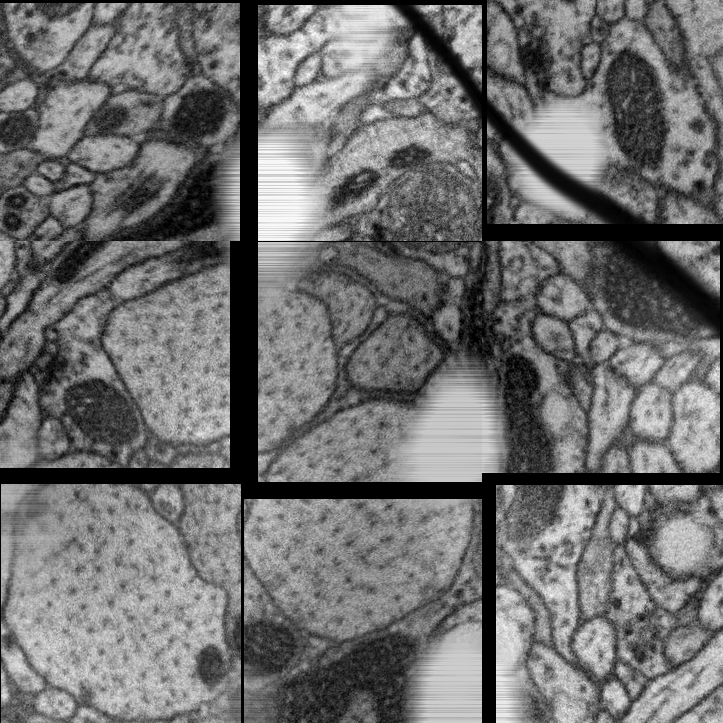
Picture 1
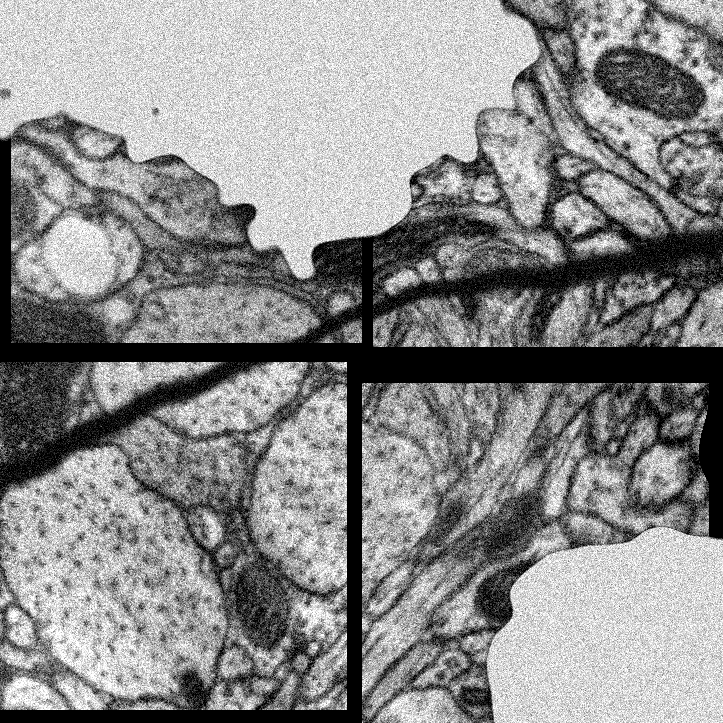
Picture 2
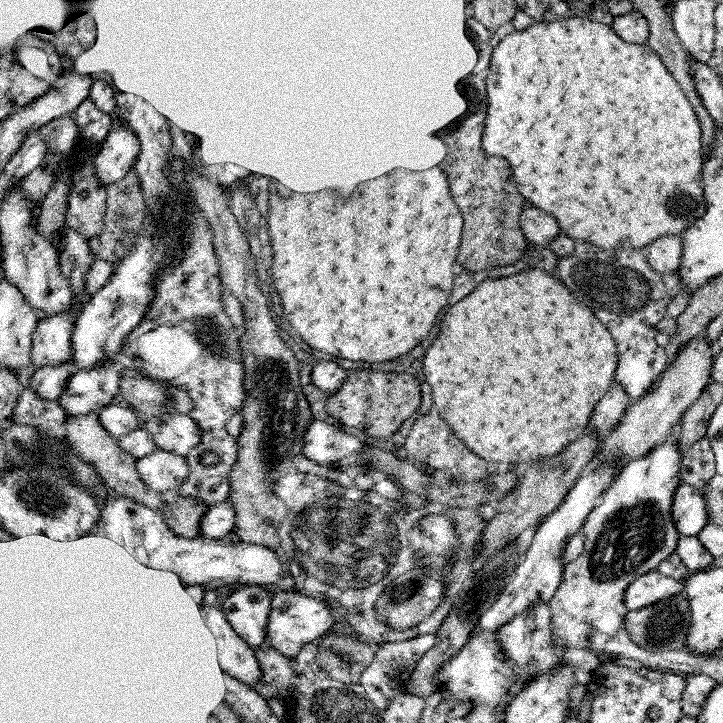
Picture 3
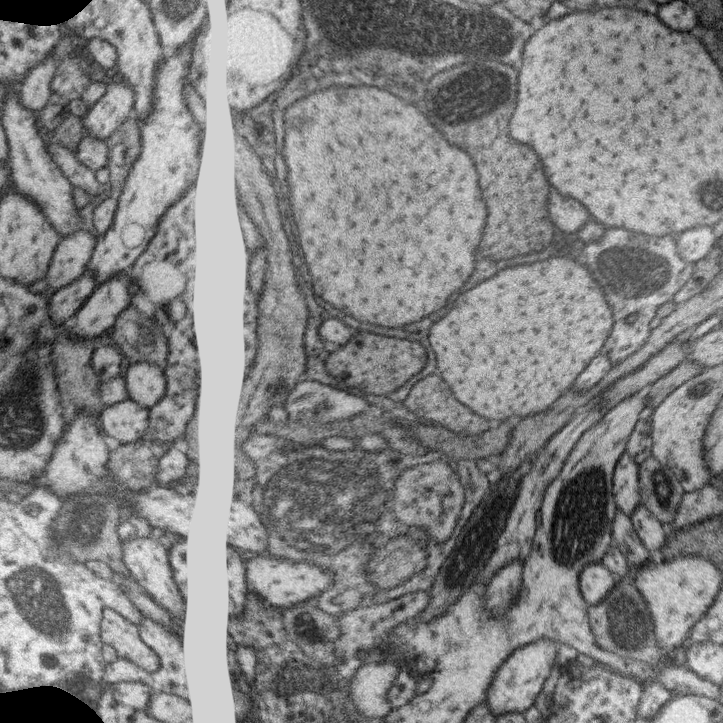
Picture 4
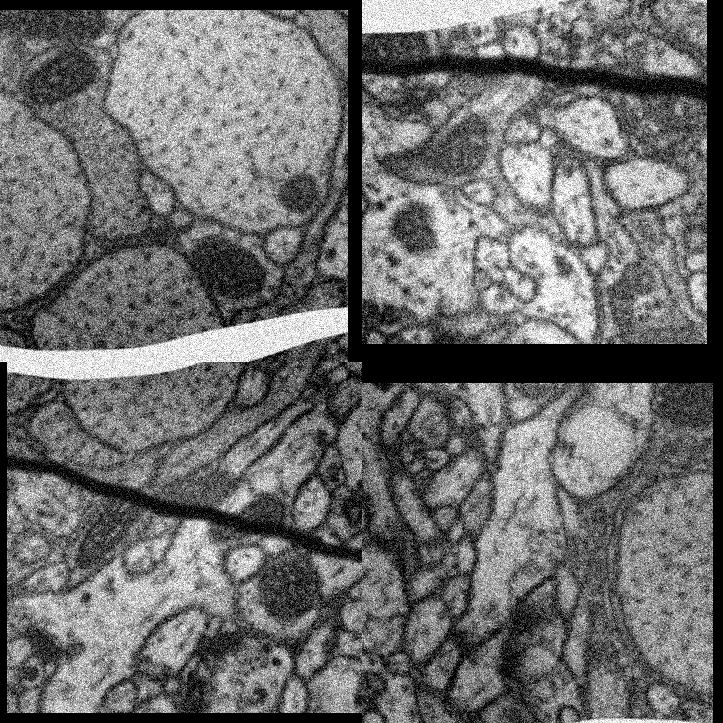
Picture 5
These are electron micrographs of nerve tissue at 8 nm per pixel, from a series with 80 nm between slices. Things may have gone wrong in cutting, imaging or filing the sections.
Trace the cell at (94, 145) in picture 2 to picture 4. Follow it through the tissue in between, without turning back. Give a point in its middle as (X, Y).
(109, 113)

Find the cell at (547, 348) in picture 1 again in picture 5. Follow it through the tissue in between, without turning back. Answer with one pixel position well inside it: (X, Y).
(523, 45)

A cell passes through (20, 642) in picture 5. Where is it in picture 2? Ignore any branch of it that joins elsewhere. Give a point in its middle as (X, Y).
(669, 311)

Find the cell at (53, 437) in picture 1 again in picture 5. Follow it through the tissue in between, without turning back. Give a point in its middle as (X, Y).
(284, 244)

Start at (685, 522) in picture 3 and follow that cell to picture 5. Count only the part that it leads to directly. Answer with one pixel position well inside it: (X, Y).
(313, 506)

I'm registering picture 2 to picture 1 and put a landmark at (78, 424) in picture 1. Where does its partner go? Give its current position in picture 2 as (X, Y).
(250, 636)

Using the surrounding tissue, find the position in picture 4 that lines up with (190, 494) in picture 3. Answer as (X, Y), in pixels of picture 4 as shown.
(146, 443)

